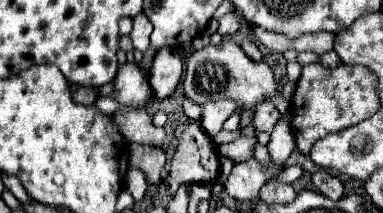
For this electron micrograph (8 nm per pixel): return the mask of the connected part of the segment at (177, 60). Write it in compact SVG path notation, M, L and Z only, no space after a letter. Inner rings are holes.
M163 48L155 54L151 72L149 72L149 84L159 100L165 100L175 94L183 74L183 62L177 50Z

